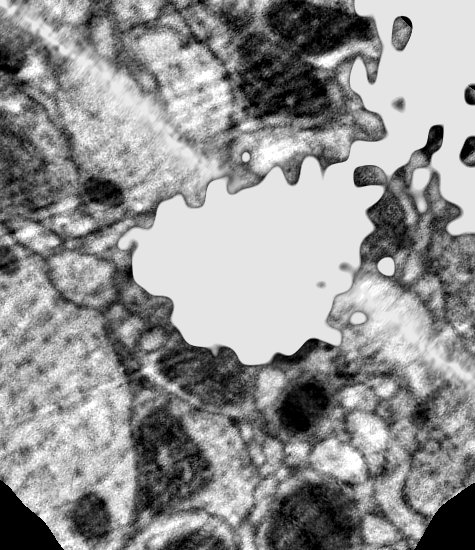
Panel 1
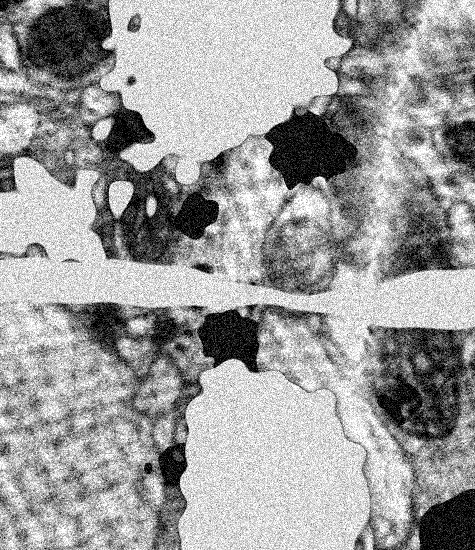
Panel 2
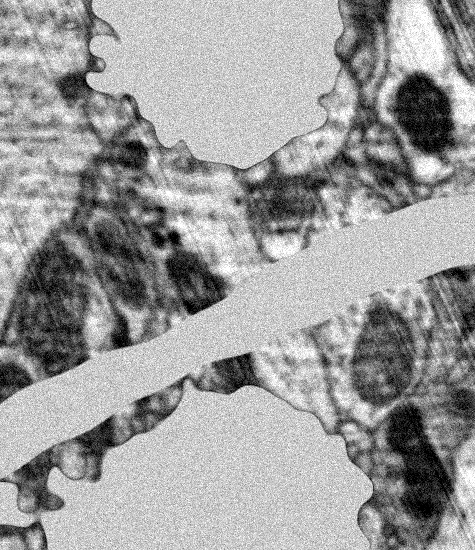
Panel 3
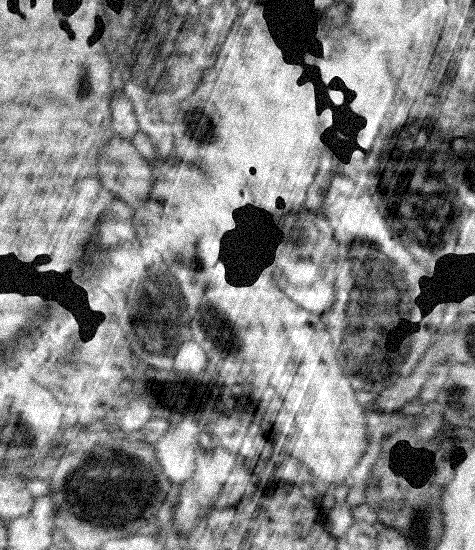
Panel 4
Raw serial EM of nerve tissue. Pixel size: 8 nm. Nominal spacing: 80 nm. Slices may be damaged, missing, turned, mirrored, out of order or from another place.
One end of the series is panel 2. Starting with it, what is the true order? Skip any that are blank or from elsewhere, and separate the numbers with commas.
2, 4, 1, 3

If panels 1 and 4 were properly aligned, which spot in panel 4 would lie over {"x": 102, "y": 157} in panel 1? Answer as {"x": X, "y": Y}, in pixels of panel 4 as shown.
{"x": 222, "y": 90}

